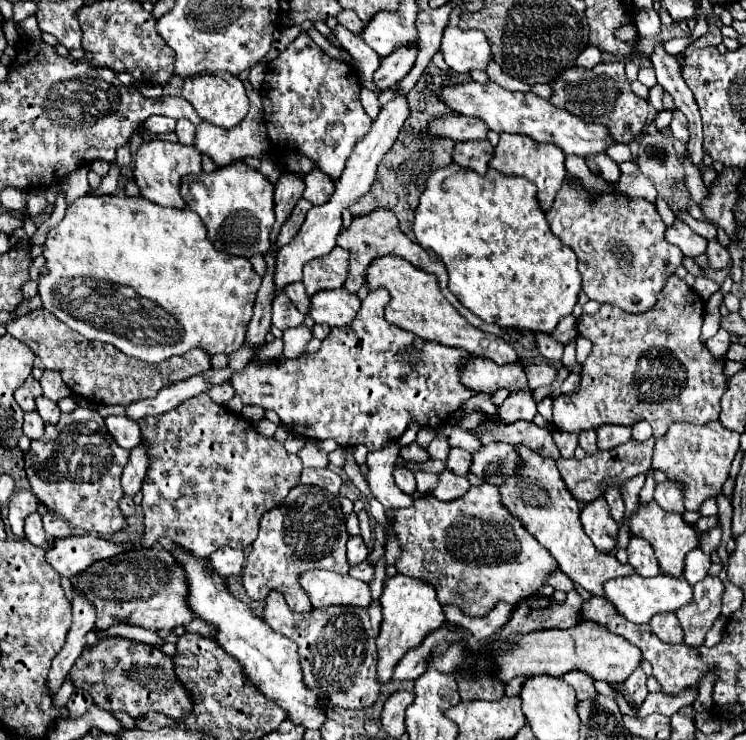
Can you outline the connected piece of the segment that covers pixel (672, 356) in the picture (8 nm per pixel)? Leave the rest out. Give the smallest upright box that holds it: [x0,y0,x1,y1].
[553,274,727,438]

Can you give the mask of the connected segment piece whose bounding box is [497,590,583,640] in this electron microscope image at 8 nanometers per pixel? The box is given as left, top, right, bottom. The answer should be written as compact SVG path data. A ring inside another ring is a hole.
M575 590L567 592L565 604L557 604L555 600L543 598L543 596L531 596L521 604L517 604L511 620L503 626L497 638L507 640L513 634L527 634L533 630L571 628L581 620L579 618L581 604L583 604L583 598Z

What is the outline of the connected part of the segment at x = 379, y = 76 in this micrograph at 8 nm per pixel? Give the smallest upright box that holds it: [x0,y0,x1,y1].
[373,46,417,90]

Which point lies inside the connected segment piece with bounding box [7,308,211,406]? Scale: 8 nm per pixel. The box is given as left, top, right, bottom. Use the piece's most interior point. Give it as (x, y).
(95, 371)

